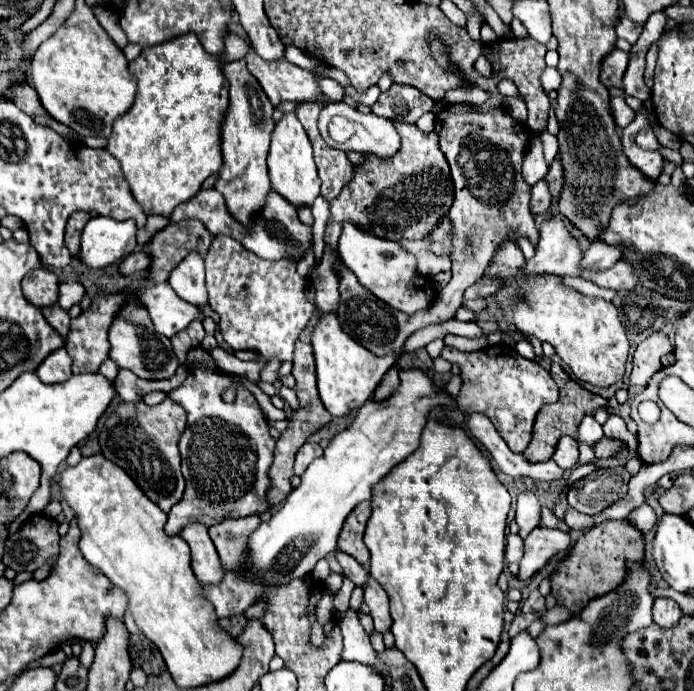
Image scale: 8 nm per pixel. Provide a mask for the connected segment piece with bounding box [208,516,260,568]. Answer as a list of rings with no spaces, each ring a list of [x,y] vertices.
[[[246,516],[246,518],[226,518],[224,522],[218,522],[216,526],[208,528],[224,568],[236,566],[236,562],[240,562],[240,554],[244,554],[244,542],[258,524],[260,524],[258,516]]]

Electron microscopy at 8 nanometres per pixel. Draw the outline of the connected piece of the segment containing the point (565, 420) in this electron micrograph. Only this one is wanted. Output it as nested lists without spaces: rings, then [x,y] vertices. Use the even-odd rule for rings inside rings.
[[[552,364],[550,374],[552,374],[554,382],[556,382],[558,388],[560,388],[560,400],[558,400],[556,404],[552,404],[552,406],[544,406],[544,408],[540,410],[540,414],[536,416],[534,430],[532,430],[532,440],[530,440],[528,448],[524,450],[524,458],[526,458],[528,462],[532,462],[532,464],[548,462],[548,460],[552,458],[552,454],[554,454],[554,448],[556,448],[556,442],[558,442],[560,436],[564,436],[564,434],[574,436],[574,434],[576,434],[576,426],[580,424],[580,420],[582,420],[586,414],[594,412],[596,408],[606,406],[606,400],[604,400],[602,396],[592,394],[592,392],[588,392],[586,388],[582,388],[576,380],[572,380],[572,378],[562,370],[560,364]]]

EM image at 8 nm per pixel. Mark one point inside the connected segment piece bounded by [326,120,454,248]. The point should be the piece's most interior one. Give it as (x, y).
(404, 196)

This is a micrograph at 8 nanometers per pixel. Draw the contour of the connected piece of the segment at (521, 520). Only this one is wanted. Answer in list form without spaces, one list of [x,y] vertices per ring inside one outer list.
[[[530,490],[518,496],[518,504],[520,506],[516,506],[516,524],[520,526],[520,538],[526,538],[540,524],[542,504],[538,496]]]

